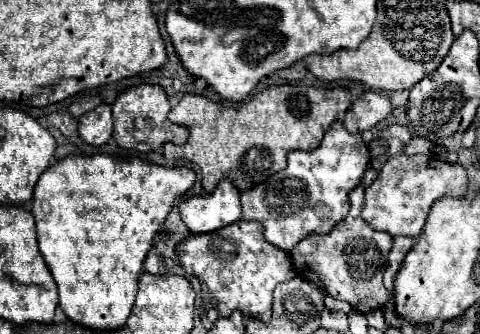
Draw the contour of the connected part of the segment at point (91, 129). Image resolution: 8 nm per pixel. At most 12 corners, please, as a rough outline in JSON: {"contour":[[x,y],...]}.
{"contour":[[98,105],[78,121],[90,145],[112,137],[110,105]]}

